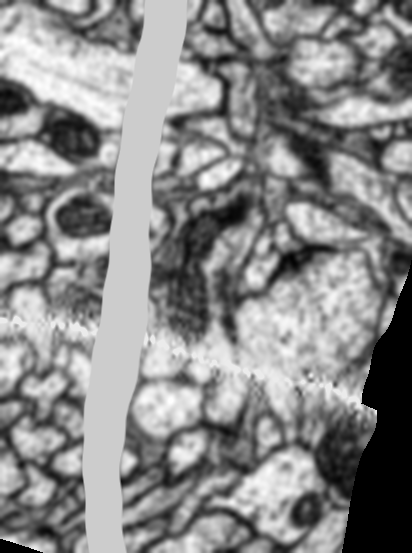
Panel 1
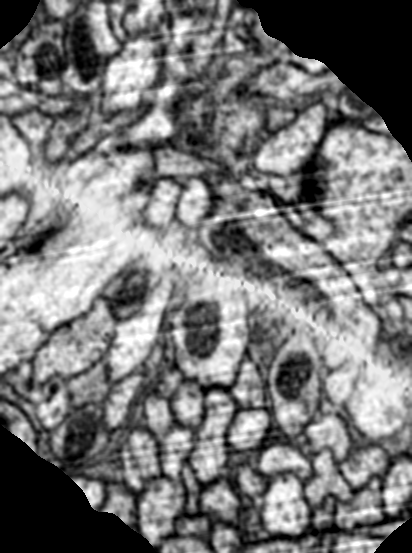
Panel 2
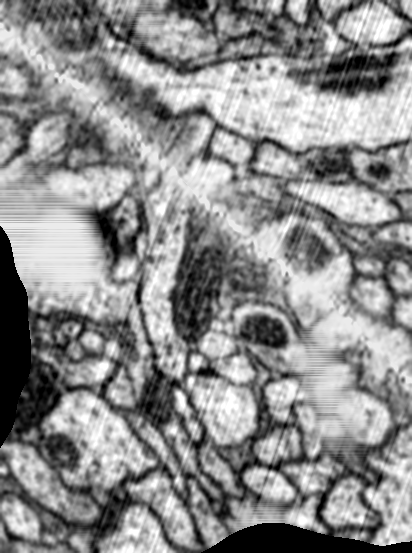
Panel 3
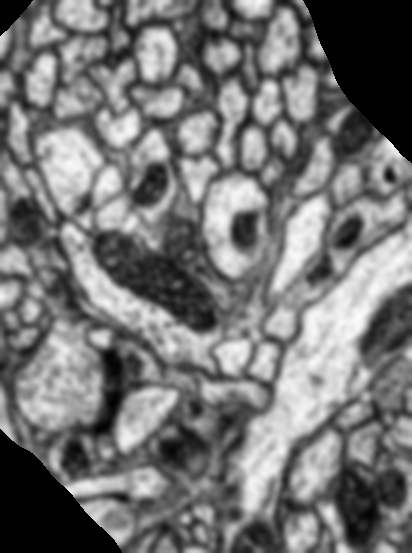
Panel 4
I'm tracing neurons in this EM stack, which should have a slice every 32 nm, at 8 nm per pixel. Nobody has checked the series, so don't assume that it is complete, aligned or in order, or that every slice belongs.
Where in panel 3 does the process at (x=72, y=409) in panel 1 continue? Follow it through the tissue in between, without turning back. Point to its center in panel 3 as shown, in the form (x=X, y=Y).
(x=282, y=443)

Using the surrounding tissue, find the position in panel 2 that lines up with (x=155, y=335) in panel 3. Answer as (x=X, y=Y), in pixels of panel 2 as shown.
(x=353, y=296)

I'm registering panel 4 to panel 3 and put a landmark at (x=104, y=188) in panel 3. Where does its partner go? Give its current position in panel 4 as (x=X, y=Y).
(x=150, y=404)

